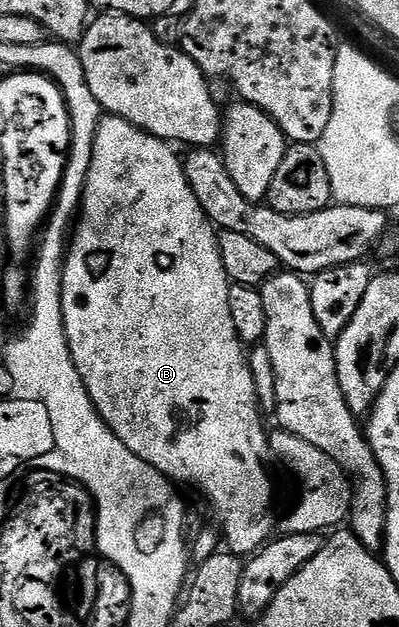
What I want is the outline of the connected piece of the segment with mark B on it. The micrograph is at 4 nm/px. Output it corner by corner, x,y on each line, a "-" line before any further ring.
104,115
97,126
97,134
93,138
93,154
89,162
89,174
87,181
83,187
83,198
81,201
81,216
83,212
83,221
76,223
73,228
73,235
69,240
69,247
65,252
63,262
63,325
65,326
65,334
69,342
69,350
71,357
75,363
77,374
81,374
81,382
85,386
85,390
89,394
89,398
93,402
93,406
97,410
97,414
109,426
109,430
113,430
113,434
117,434
117,438
121,438
121,442
125,442
125,446
129,446
129,450
133,450
133,454
137,454
137,458
141,458
145,462
149,462
149,466
153,466
157,470
161,470
161,474
165,474
173,482
183,484
196,484
209,499
215,503
215,512
219,515
219,524
223,527
223,536
227,539
226,547
234,552
240,558
250,557
259,551
264,544
272,539
273,533
277,528
277,516
271,513
271,499
275,496
275,488
271,485
271,472
267,469
267,459
272,459
273,453
269,443
268,433
263,433
263,416
261,405
257,398
257,390
253,382
253,374
251,373
251,365
249,363
248,353
245,351
244,345
239,342
239,335
233,326
233,318
229,318
229,290
232,283
225,274
225,266
221,262
221,254
219,253
219,237
214,224
208,220
207,215
201,210
201,202
197,202
197,194
193,194
193,190
189,186
189,182
185,178
185,170
183,169
183,160
171,148
163,136
154,136
145,130
141,130
137,126
133,126
125,118
120,116

